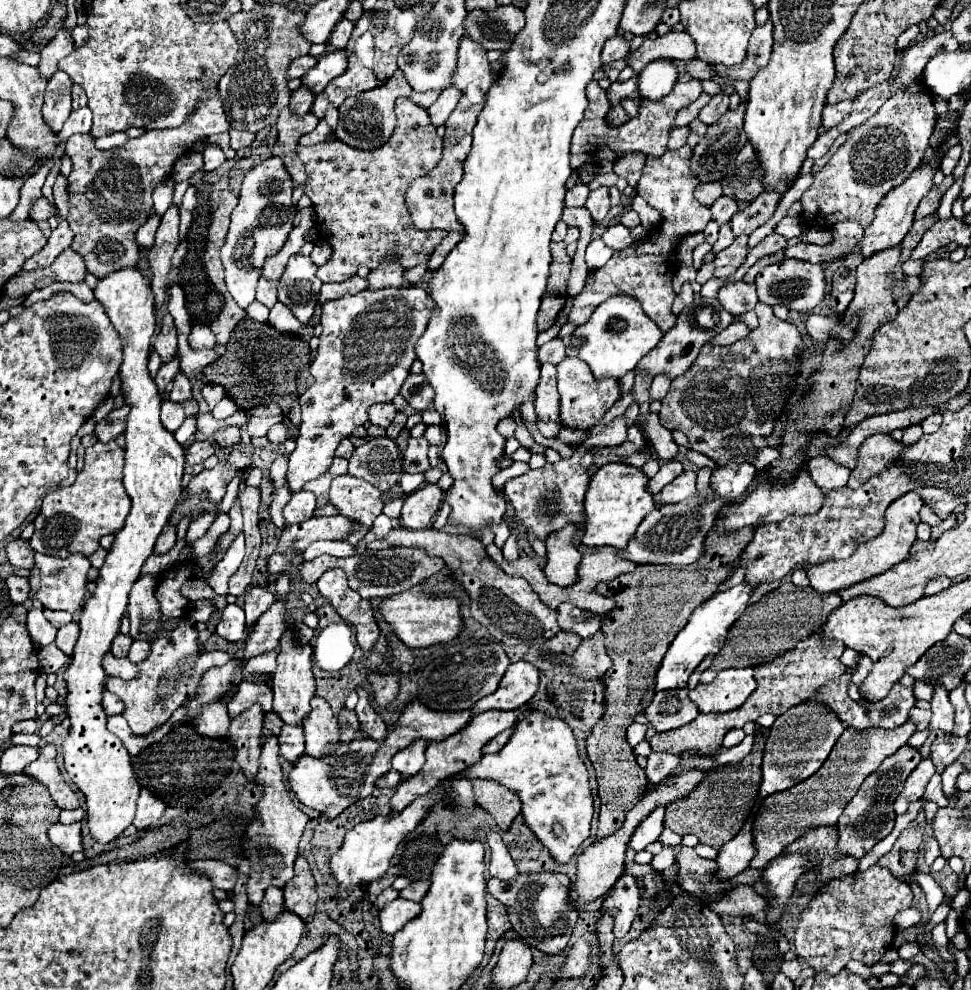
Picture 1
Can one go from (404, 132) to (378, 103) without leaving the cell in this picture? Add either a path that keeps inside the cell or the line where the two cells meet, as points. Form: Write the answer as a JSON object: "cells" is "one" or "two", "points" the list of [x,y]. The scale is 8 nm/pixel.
{"cells":"two","points":[[336,140],[344,141],[347,145],[362,150],[373,150],[382,147],[382,144],[389,140],[396,127],[395,101],[399,97],[410,96]]}

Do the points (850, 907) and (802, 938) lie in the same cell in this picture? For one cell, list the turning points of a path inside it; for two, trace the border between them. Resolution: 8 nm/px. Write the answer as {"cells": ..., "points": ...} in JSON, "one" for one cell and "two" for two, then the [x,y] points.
{"cells":"one","points":[[817,922]]}

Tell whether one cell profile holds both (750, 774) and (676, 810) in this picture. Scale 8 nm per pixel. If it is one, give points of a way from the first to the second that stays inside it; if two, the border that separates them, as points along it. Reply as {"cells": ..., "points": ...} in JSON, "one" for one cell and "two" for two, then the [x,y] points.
{"cells":"one","points":[[710,786]]}

